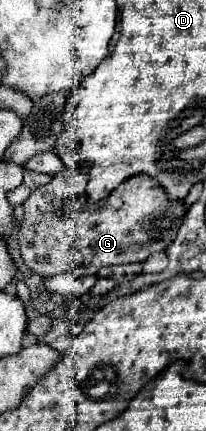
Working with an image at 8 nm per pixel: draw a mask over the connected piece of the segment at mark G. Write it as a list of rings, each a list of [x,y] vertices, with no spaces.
[[[63,166],[61,172],[53,174],[53,180],[49,184],[39,186],[25,200],[23,204],[25,216],[17,232],[17,242],[19,242],[25,264],[33,272],[41,276],[53,276],[53,274],[61,274],[69,270],[85,270],[87,274],[97,274],[103,266],[145,262],[151,254],[163,252],[175,240],[185,220],[185,212],[187,212],[185,200],[171,200],[167,190],[149,174],[135,174],[127,178],[113,190],[113,194],[93,204],[87,202],[85,186],[87,186],[85,172],[69,170],[67,166]]]

